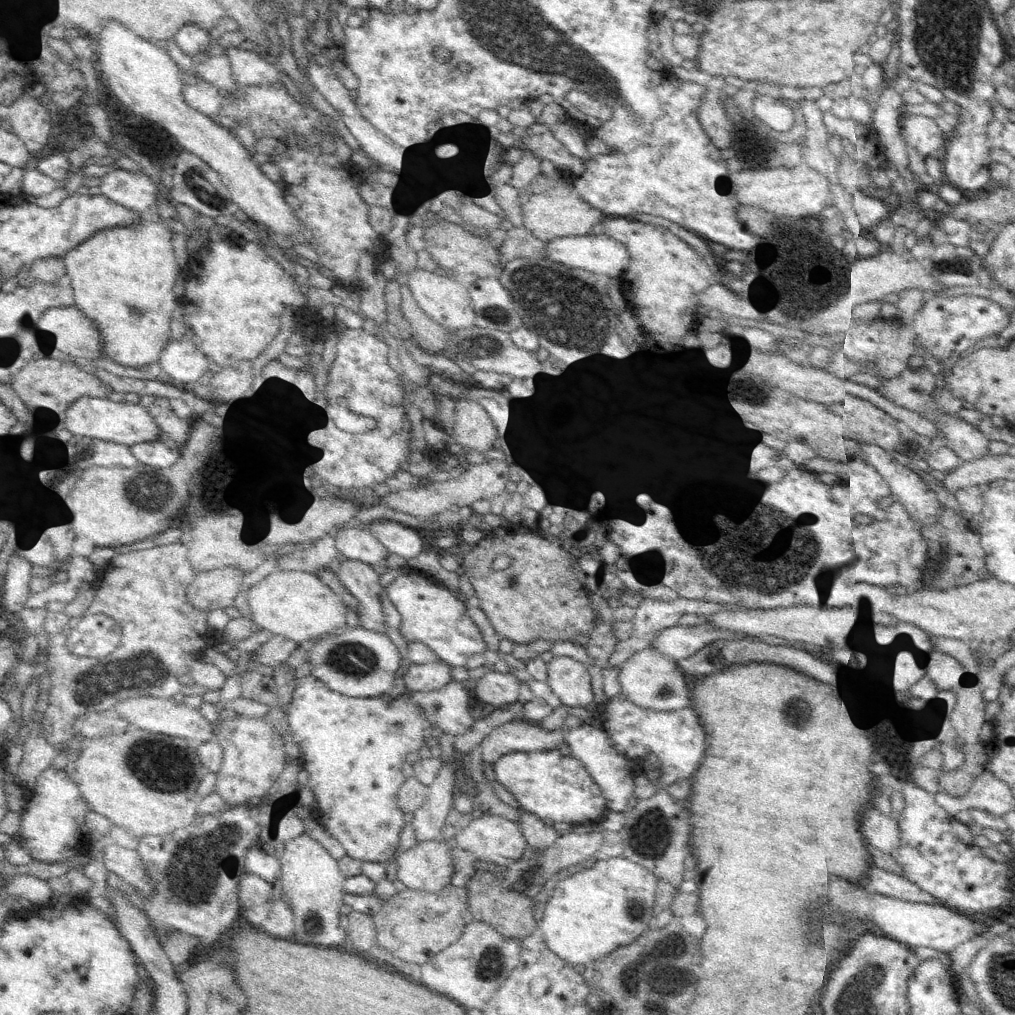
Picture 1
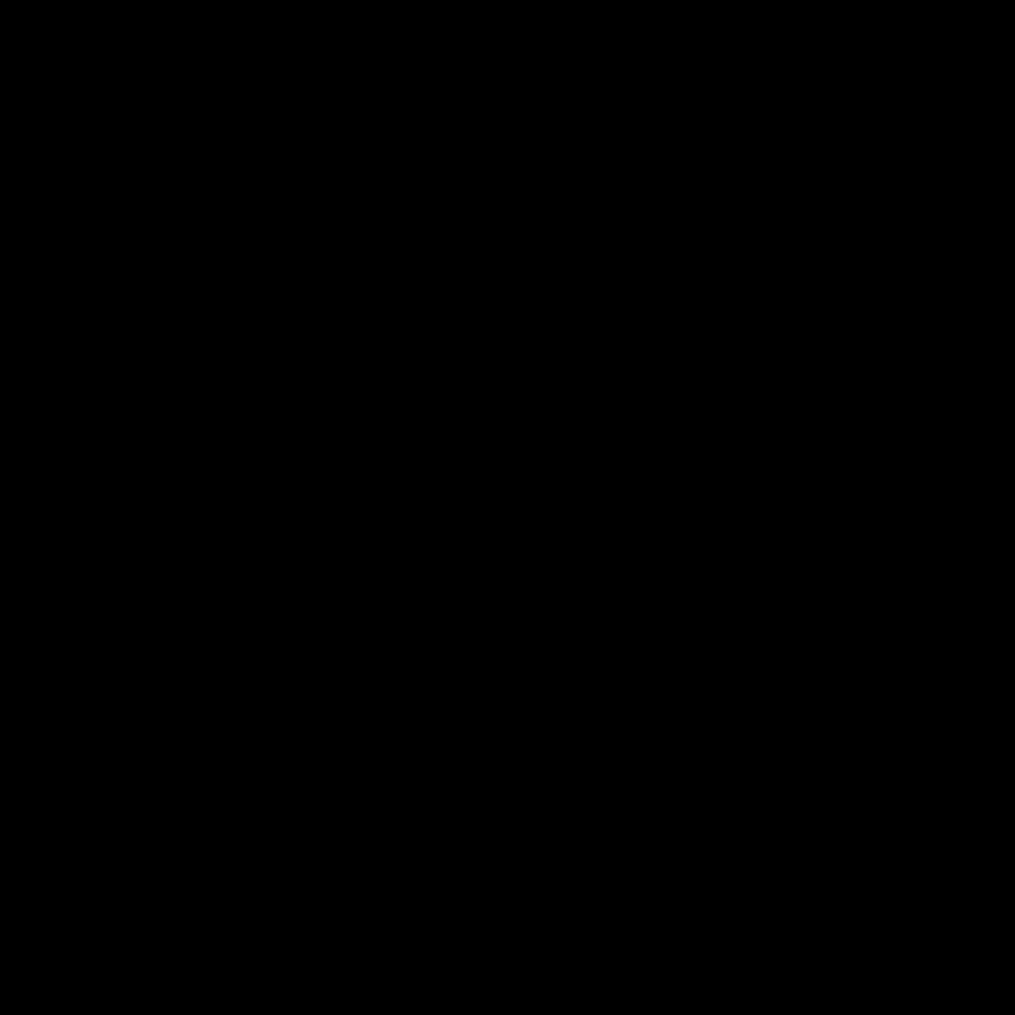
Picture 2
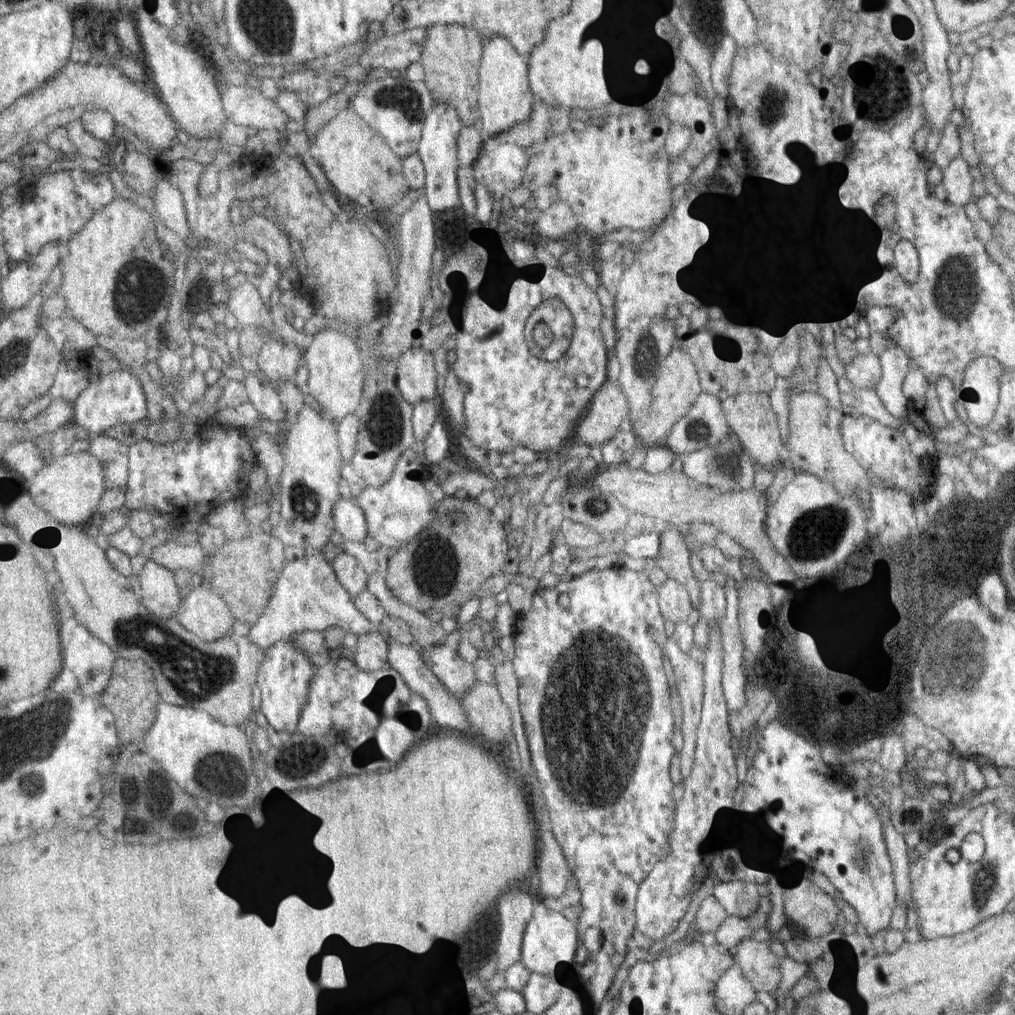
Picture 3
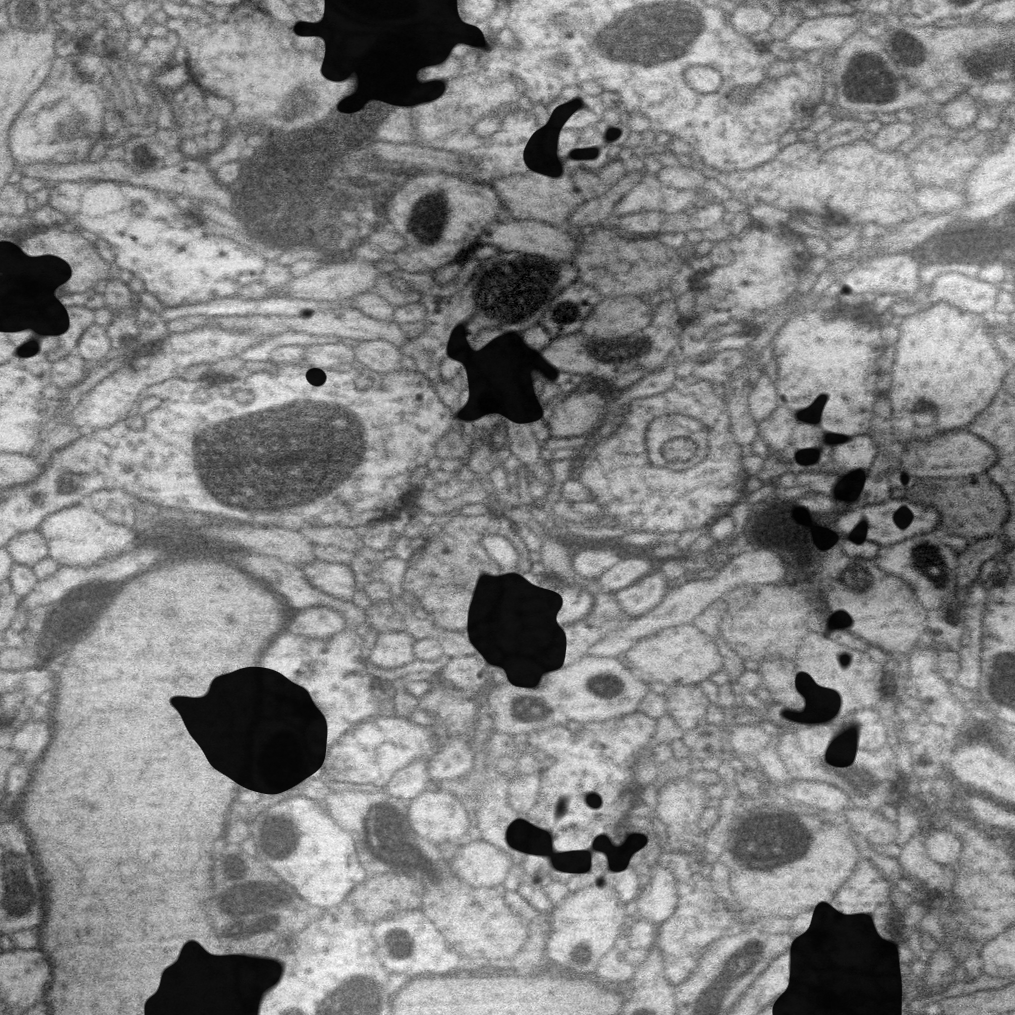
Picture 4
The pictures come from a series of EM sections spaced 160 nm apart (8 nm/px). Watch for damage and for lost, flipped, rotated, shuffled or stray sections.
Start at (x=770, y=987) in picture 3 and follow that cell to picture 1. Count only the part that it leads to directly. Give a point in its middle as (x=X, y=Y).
(x=987, y=471)

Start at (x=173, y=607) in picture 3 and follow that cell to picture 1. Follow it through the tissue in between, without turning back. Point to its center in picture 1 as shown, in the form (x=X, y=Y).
(x=427, y=866)

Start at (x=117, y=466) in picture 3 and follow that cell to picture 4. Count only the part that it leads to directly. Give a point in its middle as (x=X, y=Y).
(x=621, y=879)

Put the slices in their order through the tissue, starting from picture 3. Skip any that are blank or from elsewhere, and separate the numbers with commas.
3, 4, 1

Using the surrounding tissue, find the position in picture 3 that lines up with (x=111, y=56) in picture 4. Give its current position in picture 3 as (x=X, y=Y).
(x=1010, y=835)

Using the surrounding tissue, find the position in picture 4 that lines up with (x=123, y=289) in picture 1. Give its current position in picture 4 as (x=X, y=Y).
(x=940, y=396)

